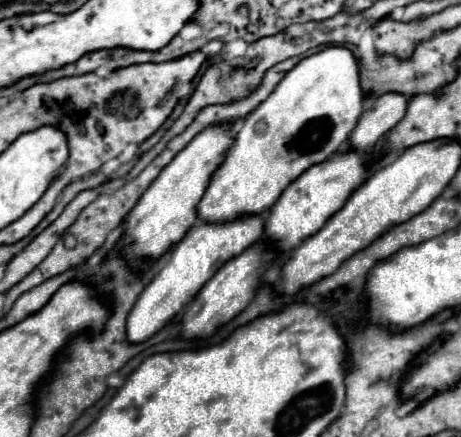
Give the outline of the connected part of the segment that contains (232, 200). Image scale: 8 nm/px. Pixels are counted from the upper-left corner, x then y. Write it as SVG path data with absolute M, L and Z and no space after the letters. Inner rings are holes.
M326 46L318 54L312 54L298 62L290 70L274 92L257 108L242 118L242 128L236 134L234 146L228 150L222 166L214 172L208 190L198 204L198 216L206 222L226 222L242 214L260 214L274 206L282 190L296 180L312 164L324 162L330 154L338 152L350 130L354 130L364 106L364 92L360 88L360 70L354 54L344 46Z

